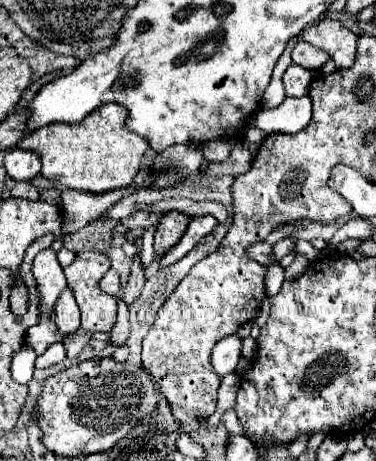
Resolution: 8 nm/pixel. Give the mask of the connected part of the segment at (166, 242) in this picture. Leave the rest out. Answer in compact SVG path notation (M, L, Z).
M169 211L163 215L161 223L157 225L157 233L155 233L155 257L159 259L159 255L163 255L163 251L169 251L171 247L175 247L175 243L183 237L183 231L189 225L189 217L177 211Z

